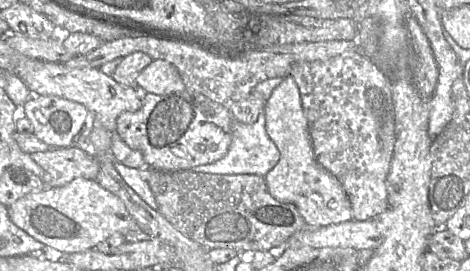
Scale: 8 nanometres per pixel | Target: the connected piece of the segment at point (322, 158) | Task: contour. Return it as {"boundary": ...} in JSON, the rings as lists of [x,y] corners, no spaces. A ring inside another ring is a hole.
{"boundary":[[[347,51],[327,60],[295,63],[289,75],[299,89],[315,159],[342,184],[351,203],[352,219],[364,221],[379,215],[387,207],[386,179],[397,138],[391,80],[360,51]]]}

